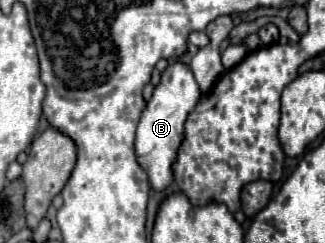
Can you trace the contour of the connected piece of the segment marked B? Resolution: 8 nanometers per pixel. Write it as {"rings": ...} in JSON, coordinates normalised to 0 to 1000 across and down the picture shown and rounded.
{"rings":[[[551,247],[526,255],[502,288],[495,337],[477,354],[471,395],[452,420],[452,444],[440,453],[440,477],[434,477],[428,527],[422,527],[422,568],[415,568],[415,617],[422,617],[428,675],[452,700],[458,749],[477,782],[514,774],[532,741],[526,675],[532,675],[532,658],[545,642],[545,609],[563,576],[563,510],[569,510],[575,469],[612,420],[612,403],[618,403],[618,370],[612,370],[612,346],[600,337],[588,280]]]}

